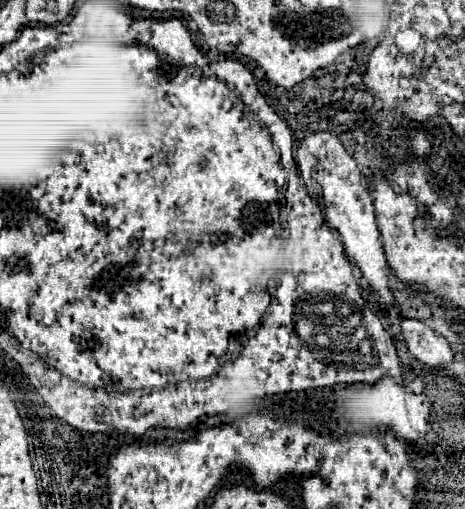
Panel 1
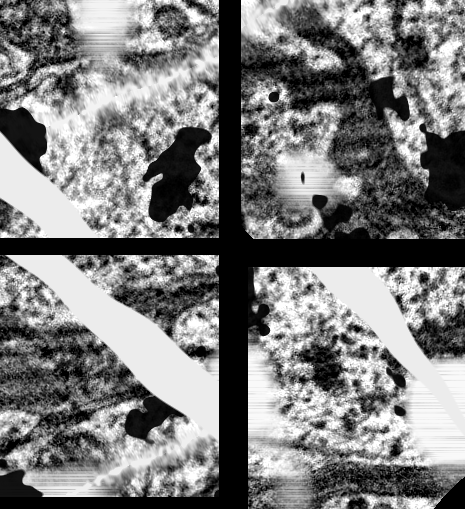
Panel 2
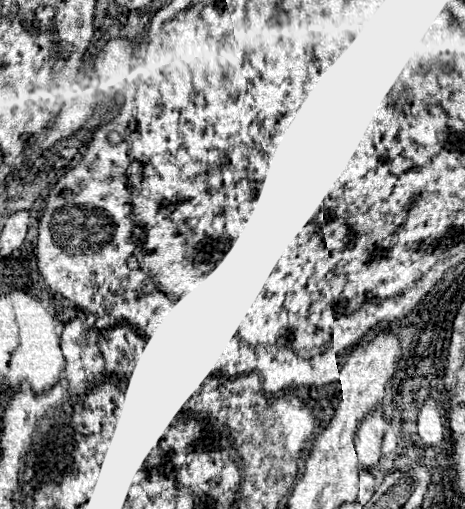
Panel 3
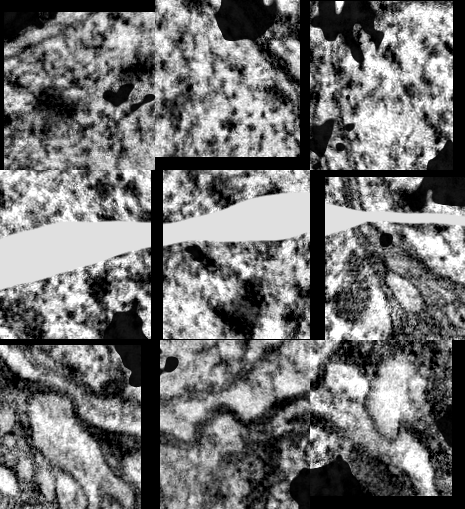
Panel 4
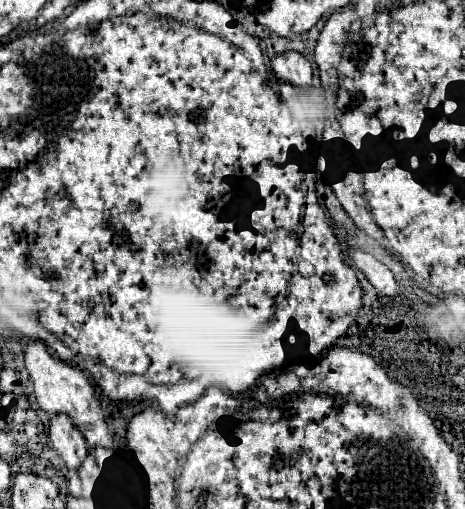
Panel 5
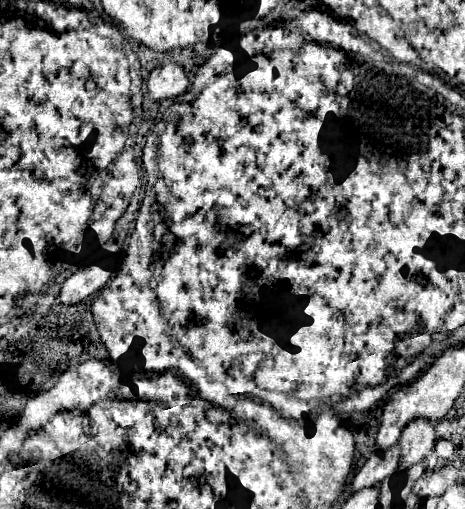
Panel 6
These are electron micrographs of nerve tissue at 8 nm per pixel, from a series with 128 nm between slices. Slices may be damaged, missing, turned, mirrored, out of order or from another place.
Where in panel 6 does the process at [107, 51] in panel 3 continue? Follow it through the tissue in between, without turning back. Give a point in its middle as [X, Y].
[169, 80]

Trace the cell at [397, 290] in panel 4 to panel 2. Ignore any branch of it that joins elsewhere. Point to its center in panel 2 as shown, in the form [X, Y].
[18, 425]

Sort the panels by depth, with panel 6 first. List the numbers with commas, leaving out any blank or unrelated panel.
6, 5, 4, 3, 2, 1

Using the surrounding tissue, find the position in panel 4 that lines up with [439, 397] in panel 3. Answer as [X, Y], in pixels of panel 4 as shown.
[3, 479]

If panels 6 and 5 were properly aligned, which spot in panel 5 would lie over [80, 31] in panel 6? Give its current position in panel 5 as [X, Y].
[374, 11]

